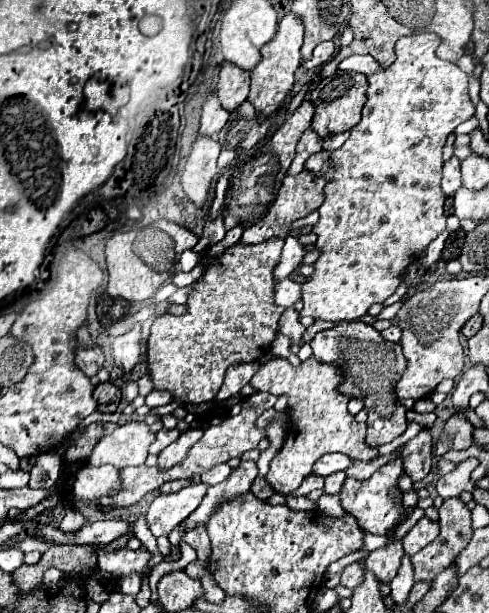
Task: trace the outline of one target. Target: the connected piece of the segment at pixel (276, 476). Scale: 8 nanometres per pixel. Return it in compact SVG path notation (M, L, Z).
M314 357L308 361L302 361L300 367L292 367L286 359L270 359L266 365L258 369L258 373L252 377L250 385L256 391L268 391L274 395L288 395L288 437L284 441L284 447L276 453L276 457L270 461L270 471L266 475L268 483L282 495L288 495L290 491L298 489L302 479L312 473L314 463L326 455L326 453L344 453L352 459L370 461L378 457L378 449L366 447L366 425L358 423L348 413L348 401L350 397L338 395L336 387L342 381L340 373L334 369L334 365L318 363Z

